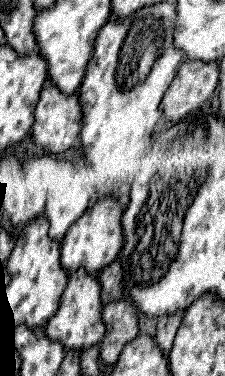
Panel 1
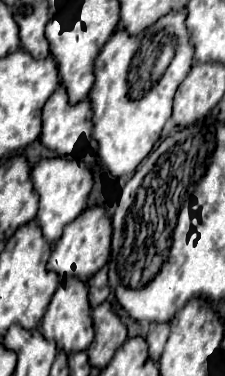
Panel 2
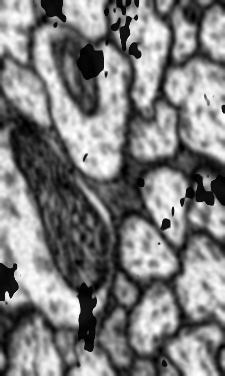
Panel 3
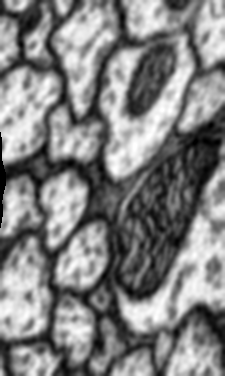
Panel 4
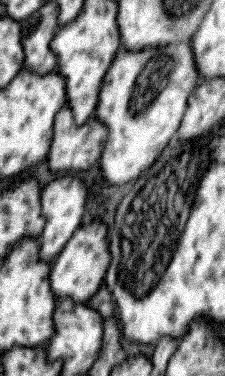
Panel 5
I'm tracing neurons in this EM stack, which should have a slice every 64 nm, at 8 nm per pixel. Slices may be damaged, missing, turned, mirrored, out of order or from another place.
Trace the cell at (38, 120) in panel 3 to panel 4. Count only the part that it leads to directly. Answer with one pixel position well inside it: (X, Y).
(209, 94)

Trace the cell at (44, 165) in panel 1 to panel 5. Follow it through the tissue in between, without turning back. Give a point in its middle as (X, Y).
(64, 202)

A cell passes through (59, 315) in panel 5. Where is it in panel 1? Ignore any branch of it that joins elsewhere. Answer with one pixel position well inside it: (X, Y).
(79, 325)

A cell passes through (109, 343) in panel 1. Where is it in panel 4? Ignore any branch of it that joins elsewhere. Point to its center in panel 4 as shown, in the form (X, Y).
(111, 347)

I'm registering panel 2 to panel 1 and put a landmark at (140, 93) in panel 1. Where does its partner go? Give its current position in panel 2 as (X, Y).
(148, 94)

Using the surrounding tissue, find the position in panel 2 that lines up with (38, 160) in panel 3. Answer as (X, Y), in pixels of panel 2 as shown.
(189, 163)

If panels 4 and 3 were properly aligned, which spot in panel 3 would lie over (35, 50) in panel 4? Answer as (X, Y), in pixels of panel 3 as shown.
(185, 50)

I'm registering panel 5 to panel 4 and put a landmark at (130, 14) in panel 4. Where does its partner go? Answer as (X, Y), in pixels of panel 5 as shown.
(128, 12)

